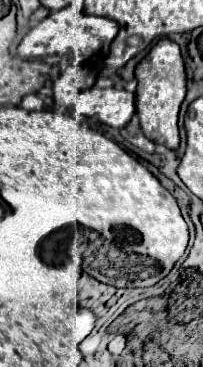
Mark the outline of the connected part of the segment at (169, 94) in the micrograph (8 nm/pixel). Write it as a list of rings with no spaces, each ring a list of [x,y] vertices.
[[[160,39],[136,65],[136,81],[136,115],[144,135],[154,143],[166,145],[168,149],[178,149],[178,111],[186,95],[186,71],[180,47],[170,39]]]

